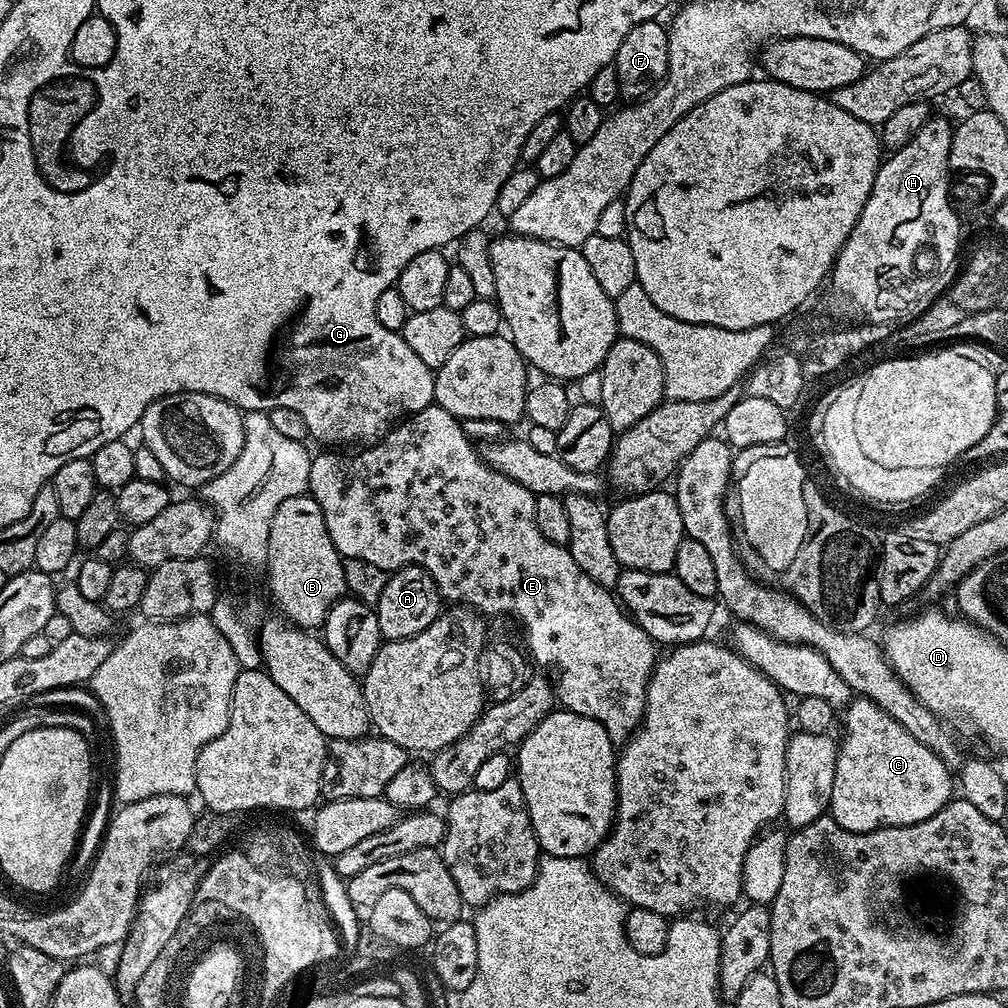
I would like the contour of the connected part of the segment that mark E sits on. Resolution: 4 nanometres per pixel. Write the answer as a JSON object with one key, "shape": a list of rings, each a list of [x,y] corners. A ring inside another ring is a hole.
{"shape":[[[433,402],[421,412],[414,412],[411,416],[399,421],[392,431],[387,432],[383,440],[371,446],[361,447],[353,456],[347,456],[344,450],[324,450],[321,456],[312,456],[310,466],[310,482],[308,492],[318,502],[322,510],[322,518],[326,522],[326,530],[330,534],[330,542],[340,552],[341,557],[362,558],[362,562],[371,562],[382,571],[389,574],[397,568],[406,568],[410,564],[419,564],[425,568],[436,584],[436,592],[441,597],[453,600],[453,605],[467,606],[471,611],[481,617],[496,616],[499,612],[513,612],[524,623],[524,640],[526,652],[533,661],[536,660],[544,668],[553,668],[560,677],[555,677],[557,701],[567,711],[574,714],[582,714],[586,718],[594,718],[606,730],[608,737],[614,742],[623,742],[640,727],[640,719],[644,717],[644,703],[646,702],[646,690],[648,678],[652,674],[658,659],[657,645],[642,631],[635,620],[618,603],[617,597],[609,589],[598,586],[584,571],[574,562],[574,558],[568,553],[563,544],[550,542],[550,538],[542,538],[542,530],[534,522],[534,502],[536,496],[526,490],[518,482],[506,478],[506,474],[498,474],[484,460],[480,459],[477,449],[472,449],[468,436],[464,433],[465,425],[457,417],[452,416],[445,408]]]}

